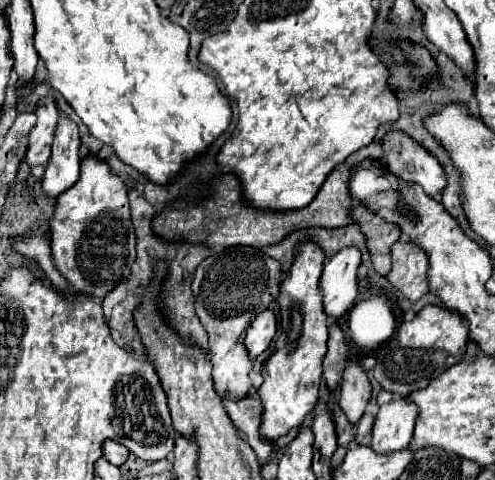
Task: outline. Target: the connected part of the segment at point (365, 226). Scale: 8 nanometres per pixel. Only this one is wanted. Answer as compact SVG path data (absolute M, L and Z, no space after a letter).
M364 205L352 207L350 217L354 219L354 223L360 225L366 237L366 247L370 251L370 261L376 273L386 275L386 271L390 271L390 253L388 251L400 237L398 227L394 223L384 221L376 213L368 211Z

